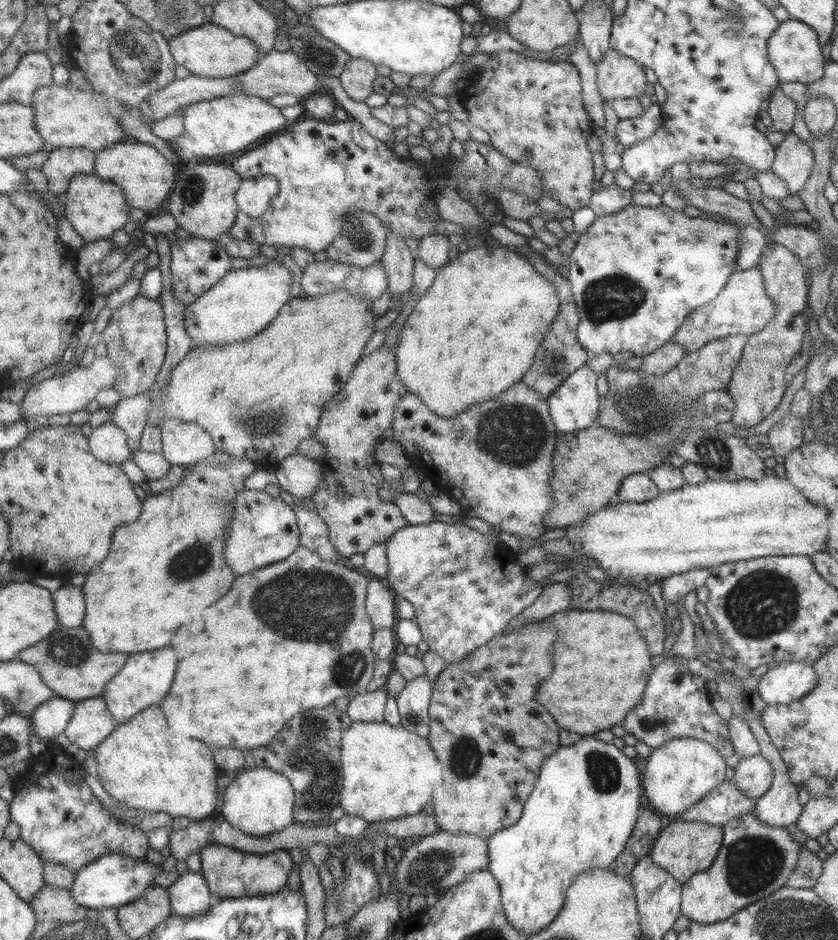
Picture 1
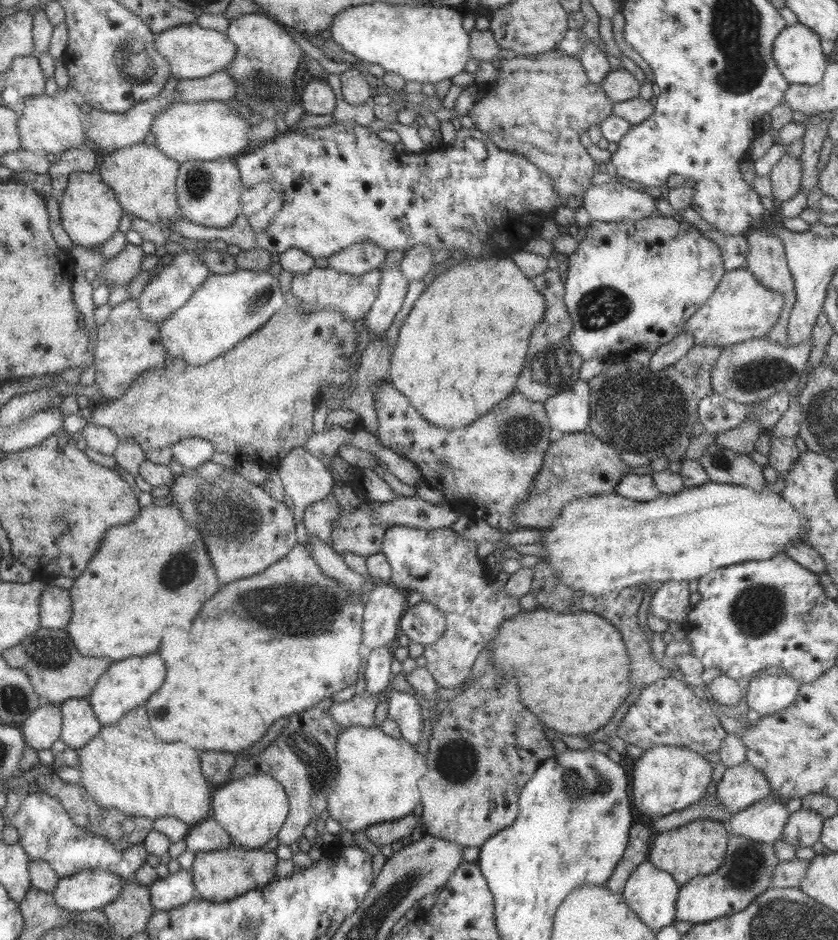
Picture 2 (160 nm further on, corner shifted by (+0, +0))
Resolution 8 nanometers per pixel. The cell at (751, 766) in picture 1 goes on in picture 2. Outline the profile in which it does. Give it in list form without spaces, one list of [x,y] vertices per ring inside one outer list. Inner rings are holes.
[[[748,763],[727,768],[716,786],[717,802],[736,814],[767,797],[771,792],[766,776]]]

